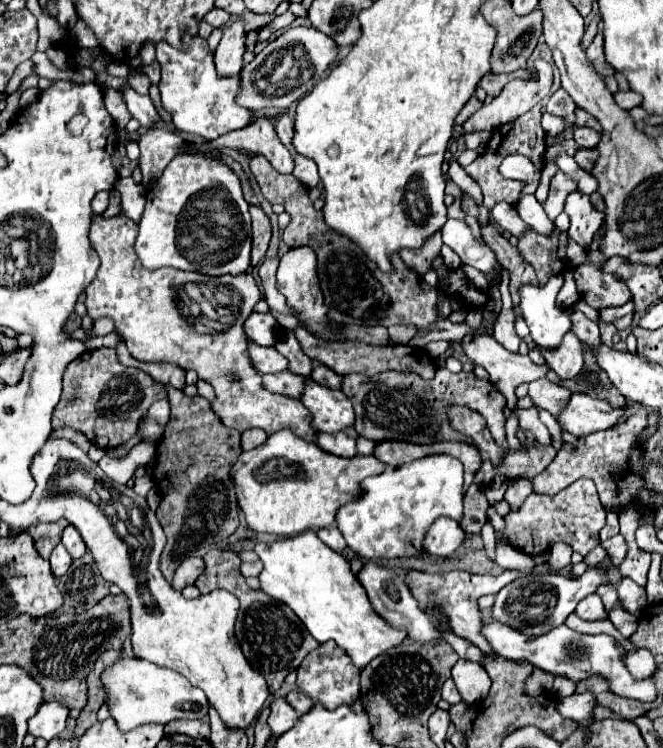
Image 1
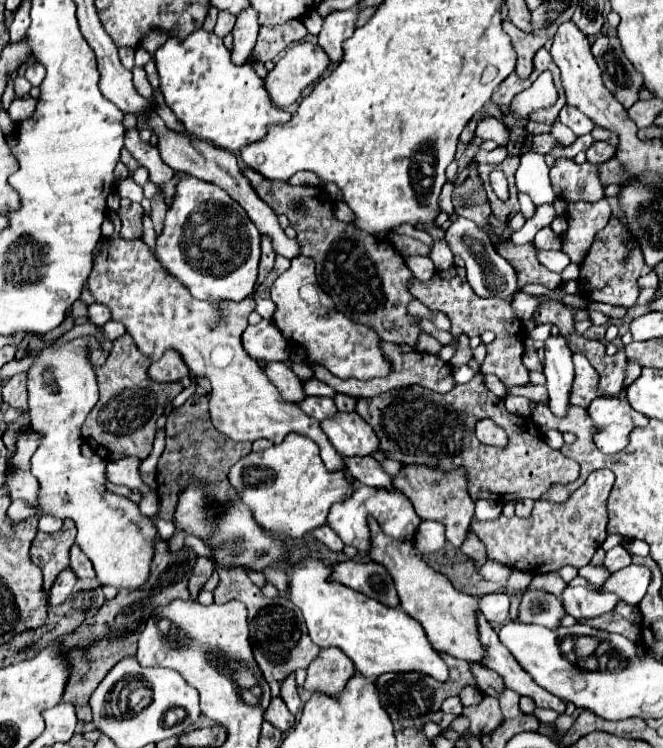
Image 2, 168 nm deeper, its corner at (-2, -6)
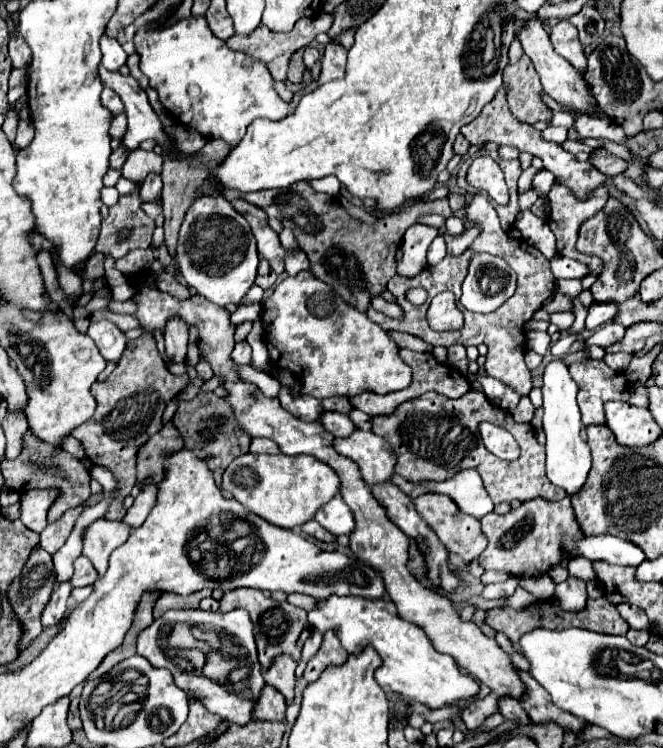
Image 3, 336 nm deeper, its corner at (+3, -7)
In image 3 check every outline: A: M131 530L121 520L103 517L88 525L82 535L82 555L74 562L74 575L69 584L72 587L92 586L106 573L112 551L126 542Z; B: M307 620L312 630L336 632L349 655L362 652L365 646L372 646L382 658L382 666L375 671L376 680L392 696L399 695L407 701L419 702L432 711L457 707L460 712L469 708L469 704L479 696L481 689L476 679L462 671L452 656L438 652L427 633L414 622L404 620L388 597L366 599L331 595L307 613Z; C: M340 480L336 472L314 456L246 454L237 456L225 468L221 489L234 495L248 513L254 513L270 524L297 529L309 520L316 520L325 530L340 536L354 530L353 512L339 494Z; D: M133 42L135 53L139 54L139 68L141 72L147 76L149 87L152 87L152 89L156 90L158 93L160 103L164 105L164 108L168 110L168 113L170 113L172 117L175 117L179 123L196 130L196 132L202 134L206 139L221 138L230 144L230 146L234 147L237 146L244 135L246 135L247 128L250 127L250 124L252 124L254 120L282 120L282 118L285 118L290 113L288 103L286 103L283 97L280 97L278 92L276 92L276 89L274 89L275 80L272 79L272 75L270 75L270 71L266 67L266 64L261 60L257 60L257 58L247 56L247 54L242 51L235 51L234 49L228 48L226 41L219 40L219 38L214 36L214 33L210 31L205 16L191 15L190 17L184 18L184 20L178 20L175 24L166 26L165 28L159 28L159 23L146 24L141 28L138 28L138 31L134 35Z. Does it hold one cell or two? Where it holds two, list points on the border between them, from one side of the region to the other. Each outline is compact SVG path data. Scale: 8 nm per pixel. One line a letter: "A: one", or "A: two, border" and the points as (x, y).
A: two, border (82, 555), (89, 560), (96, 570), (98, 577)
B: one
C: two, border (338, 493), (326, 501), (314, 513), (313, 519)
D: one

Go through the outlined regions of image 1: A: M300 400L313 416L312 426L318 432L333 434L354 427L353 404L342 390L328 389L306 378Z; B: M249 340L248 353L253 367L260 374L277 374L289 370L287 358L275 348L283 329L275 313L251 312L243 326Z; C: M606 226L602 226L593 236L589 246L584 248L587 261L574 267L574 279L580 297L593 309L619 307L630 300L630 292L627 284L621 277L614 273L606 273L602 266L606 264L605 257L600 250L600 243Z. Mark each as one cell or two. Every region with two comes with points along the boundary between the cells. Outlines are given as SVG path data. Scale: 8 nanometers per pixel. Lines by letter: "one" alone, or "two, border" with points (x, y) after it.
A: one
B: two, border (249, 341), (252, 340), (263, 346), (274, 346)
C: one

